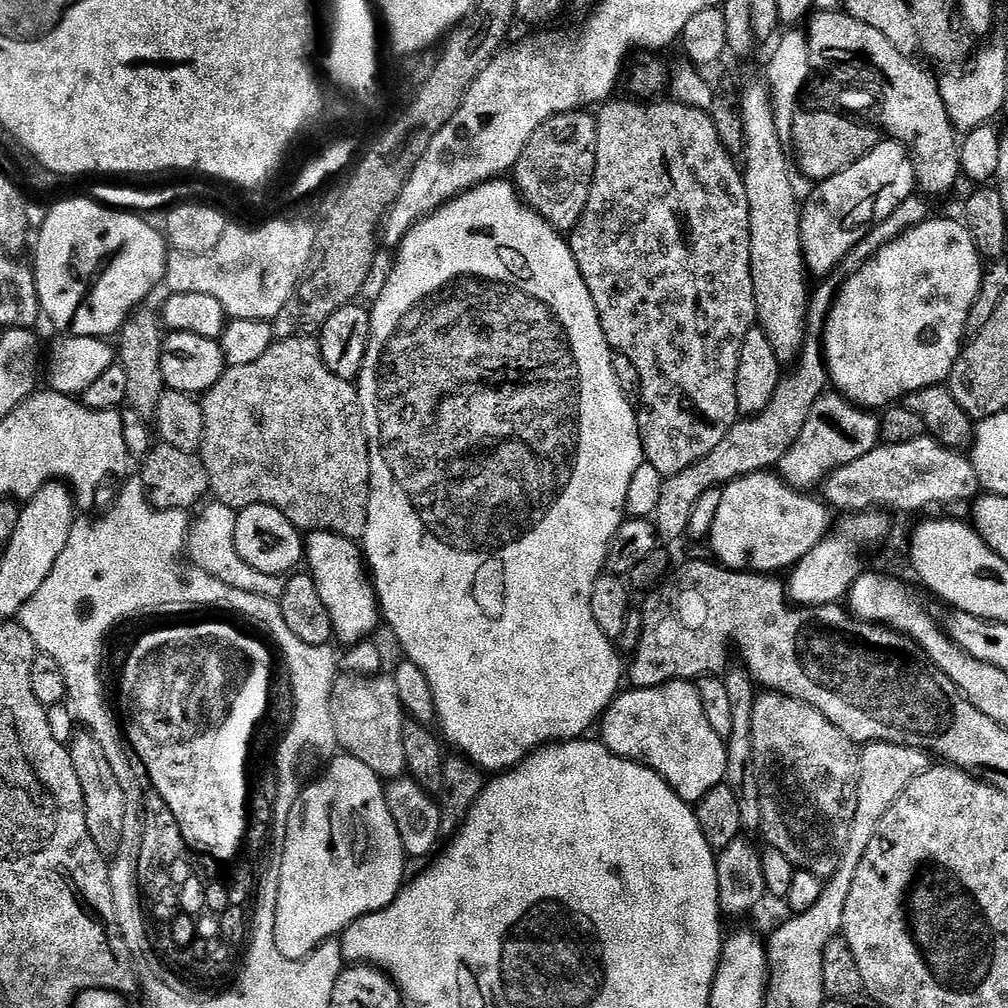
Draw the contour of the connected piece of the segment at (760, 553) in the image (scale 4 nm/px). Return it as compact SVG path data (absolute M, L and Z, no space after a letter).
M768 470L750 473L749 476L730 481L722 488L722 503L718 506L718 515L714 517L710 537L713 552L711 555L723 567L737 572L776 574L779 573L779 568L791 569L806 554L810 554L814 546L830 531L829 505L820 500L819 504L814 496L789 488L779 475Z

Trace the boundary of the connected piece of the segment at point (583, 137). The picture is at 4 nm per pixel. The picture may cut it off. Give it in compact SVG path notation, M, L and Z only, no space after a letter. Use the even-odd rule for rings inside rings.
M563 112L538 126L514 169L514 183L524 203L561 234L571 233L580 221L592 189L598 130L596 116L588 112Z

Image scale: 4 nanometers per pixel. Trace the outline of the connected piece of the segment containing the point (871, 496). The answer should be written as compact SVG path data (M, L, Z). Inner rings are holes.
M929 435L904 444L880 444L862 458L831 473L822 491L825 501L833 509L847 513L888 508L916 512L934 504L970 502L979 496L982 487L971 459L962 455Z

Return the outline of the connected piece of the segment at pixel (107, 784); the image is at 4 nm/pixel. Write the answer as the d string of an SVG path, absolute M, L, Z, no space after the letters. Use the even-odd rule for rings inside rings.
M88 730L75 733L70 743L72 758L71 771L76 773L76 782L80 793L84 795L86 810L86 826L90 830L90 838L96 851L105 854L115 853L122 836L122 818L126 818L126 801L122 794L122 786L118 786L118 778L114 778L114 770L106 760L102 747Z

